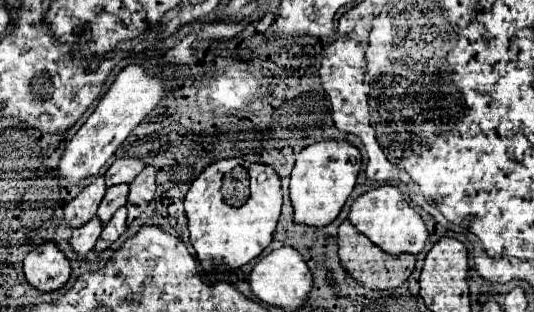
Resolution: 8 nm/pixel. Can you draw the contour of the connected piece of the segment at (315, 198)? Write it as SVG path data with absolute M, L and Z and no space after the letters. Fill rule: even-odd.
M323 140L303 148L297 154L295 166L291 170L291 186L289 186L295 224L315 228L331 224L339 216L349 194L353 192L359 168L361 168L361 154L355 146L347 142Z

